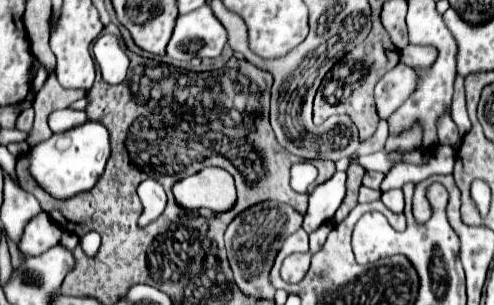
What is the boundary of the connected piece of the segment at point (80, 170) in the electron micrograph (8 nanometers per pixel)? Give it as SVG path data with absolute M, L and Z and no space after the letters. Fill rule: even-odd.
M87 121L75 129L55 133L49 139L33 145L27 153L29 175L53 199L69 199L81 191L93 189L93 185L103 175L103 169L105 169L109 155L111 155L109 131L101 123Z

